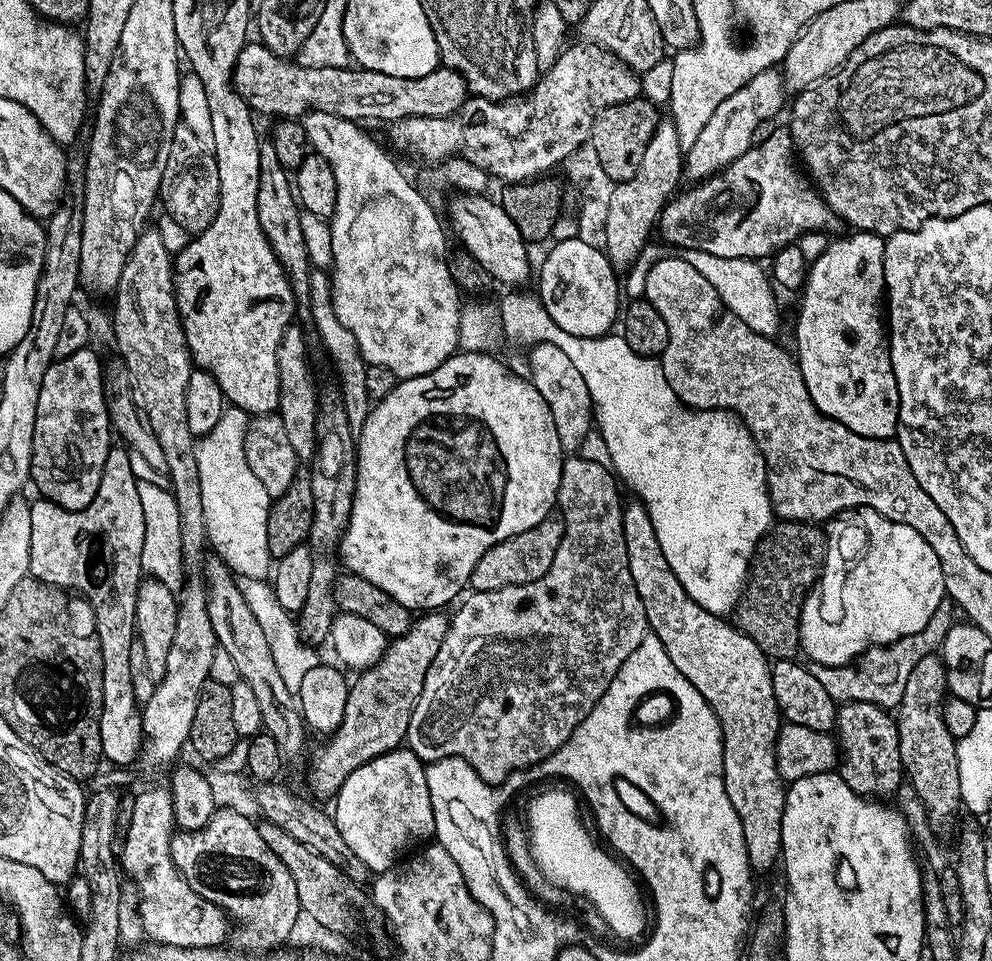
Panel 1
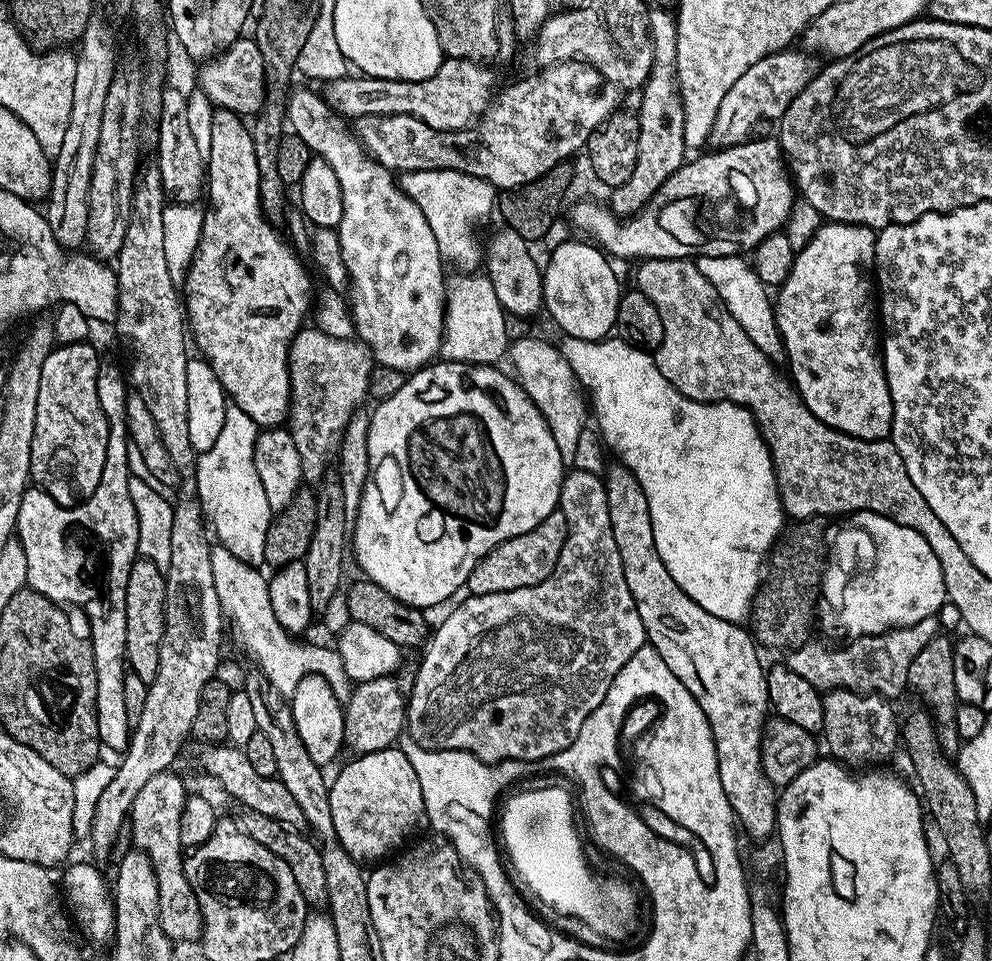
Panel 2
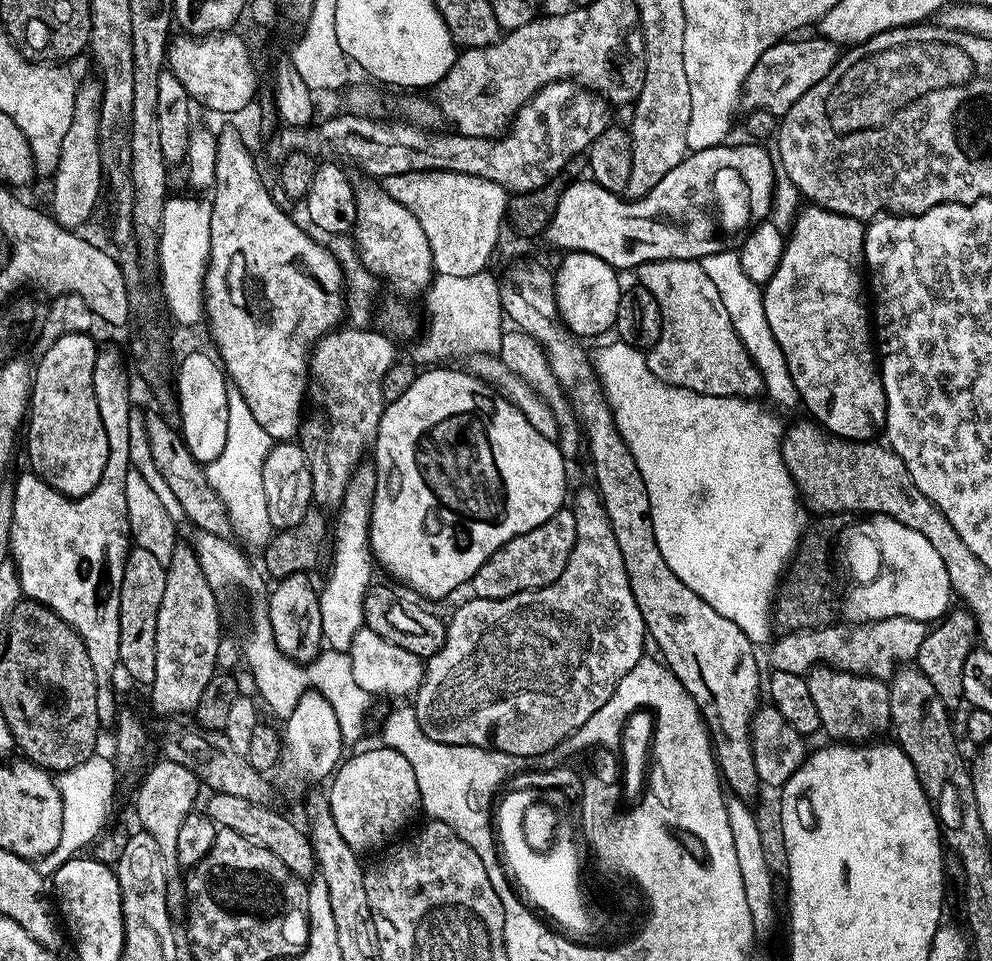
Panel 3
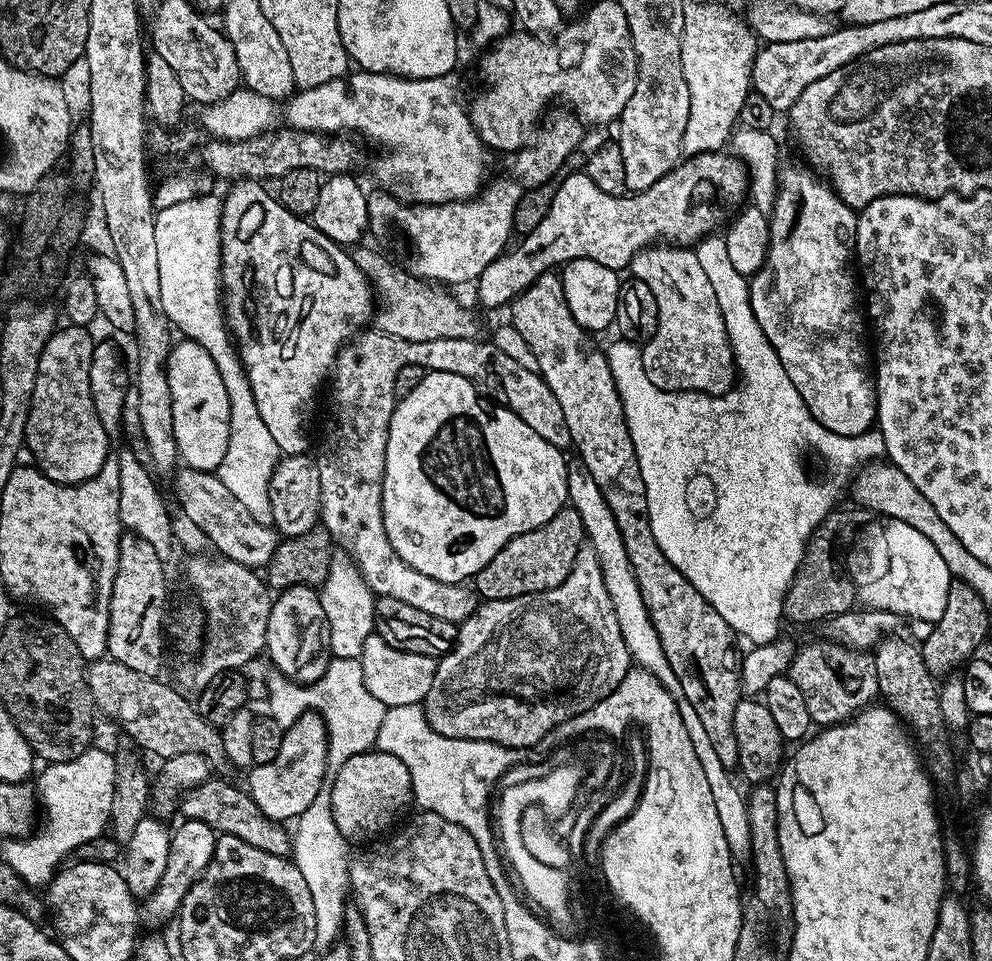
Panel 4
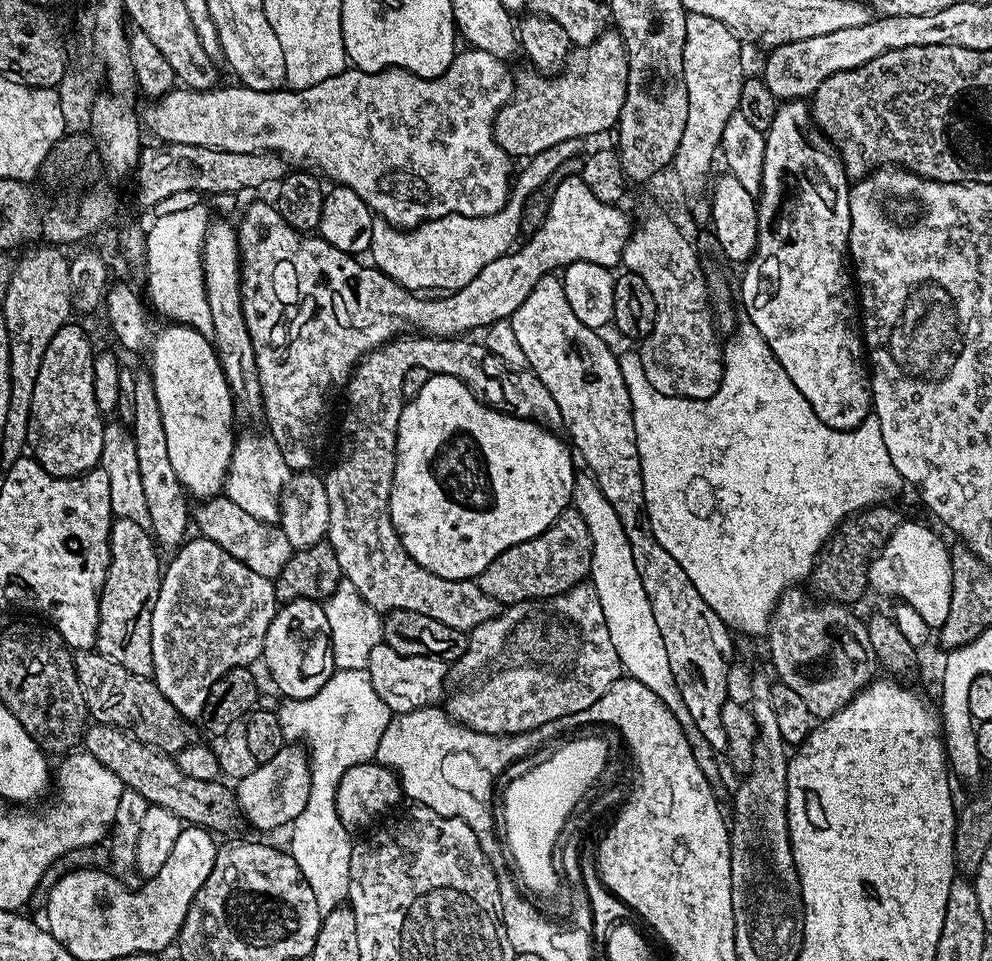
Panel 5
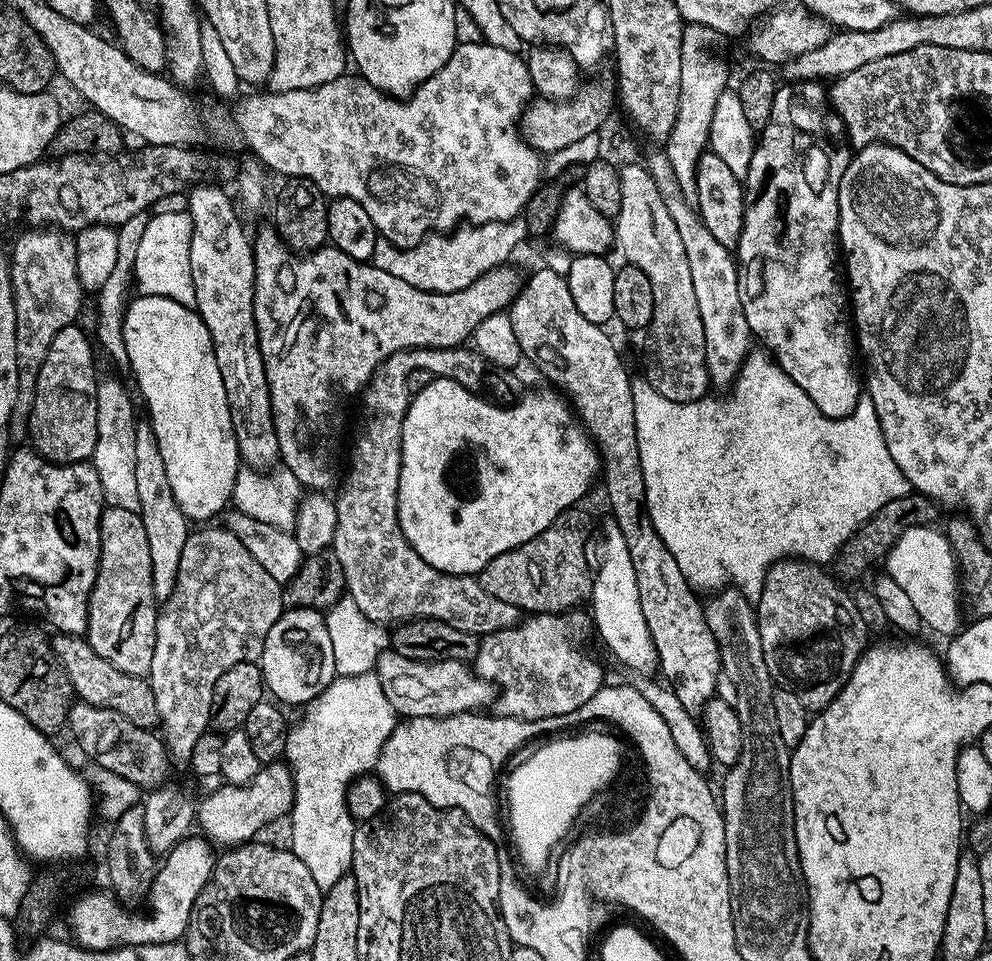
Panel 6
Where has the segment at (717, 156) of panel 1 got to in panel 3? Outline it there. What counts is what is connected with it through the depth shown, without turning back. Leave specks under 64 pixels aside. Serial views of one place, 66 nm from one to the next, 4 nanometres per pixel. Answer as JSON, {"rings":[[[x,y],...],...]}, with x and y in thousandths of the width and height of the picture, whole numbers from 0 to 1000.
{"rings":[[[791,40],[776,48],[776,52],[772,52],[772,56],[768,56],[764,65],[760,65],[760,73],[756,73],[748,97],[749,107],[754,108],[755,113],[776,114],[776,119],[789,122],[794,112],[800,110],[800,106],[804,106],[804,102],[808,102],[813,94],[817,94],[817,89],[829,85],[829,81],[837,77],[845,61],[845,47],[830,40],[802,41],[806,40]]]}

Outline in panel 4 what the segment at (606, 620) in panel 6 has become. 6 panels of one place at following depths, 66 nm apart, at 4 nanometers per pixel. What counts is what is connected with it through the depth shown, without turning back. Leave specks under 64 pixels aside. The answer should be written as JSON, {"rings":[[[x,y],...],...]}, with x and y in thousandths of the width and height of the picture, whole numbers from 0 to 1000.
{"rings":[[[610,532],[609,537],[587,536],[589,556],[595,568],[601,574],[603,585],[607,589],[607,601],[611,601],[611,614],[617,623],[617,630],[623,643],[623,651],[627,656],[627,664],[633,673],[638,688],[650,699],[655,700],[684,730],[688,751],[696,764],[696,772],[700,772],[700,780],[704,791],[708,793],[708,801],[712,804],[712,814],[716,817],[716,826],[720,826],[720,839],[724,843],[724,855],[728,855],[728,868],[732,868],[732,880],[736,880],[736,889],[743,900],[753,900],[758,894],[758,877],[756,876],[756,847],[751,825],[746,825],[744,817],[738,813],[739,804],[730,796],[728,789],[720,780],[711,758],[700,740],[700,735],[690,727],[688,714],[671,685],[671,676],[667,676],[667,668],[663,664],[663,656],[659,656],[659,647],[651,635],[651,626],[647,626],[647,618],[643,606],[639,601],[639,593],[635,589],[635,581],[631,576],[631,568],[627,564],[627,556],[623,552],[623,543],[619,543],[619,535]]]}

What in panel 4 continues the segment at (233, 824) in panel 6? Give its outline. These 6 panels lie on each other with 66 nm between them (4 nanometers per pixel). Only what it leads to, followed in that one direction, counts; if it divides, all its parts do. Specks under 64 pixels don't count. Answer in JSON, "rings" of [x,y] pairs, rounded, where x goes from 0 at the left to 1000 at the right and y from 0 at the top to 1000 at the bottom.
{"rings":[[[318,739],[304,742],[296,751],[296,755],[286,759],[284,778],[277,786],[277,790],[273,790],[268,796],[257,797],[249,804],[251,807],[248,823],[256,830],[260,843],[268,847],[268,851],[283,855],[297,854],[328,819],[333,798],[333,758],[327,754],[327,749],[328,746]]]}

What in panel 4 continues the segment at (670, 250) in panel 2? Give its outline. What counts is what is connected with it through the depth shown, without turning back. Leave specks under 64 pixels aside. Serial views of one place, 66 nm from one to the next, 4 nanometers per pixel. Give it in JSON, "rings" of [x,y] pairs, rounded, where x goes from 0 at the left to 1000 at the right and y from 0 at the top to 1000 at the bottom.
{"rings":[[[730,156],[725,158],[713,158],[712,160],[706,160],[704,162],[697,162],[682,171],[677,178],[672,179],[667,186],[663,189],[659,189],[659,194],[655,194],[649,200],[639,200],[628,204],[611,202],[611,198],[603,198],[603,194],[599,194],[599,189],[595,189],[592,178],[575,181],[575,183],[567,189],[565,195],[561,196],[560,201],[558,202],[558,208],[554,212],[552,220],[550,220],[550,225],[547,227],[546,231],[543,231],[542,235],[538,236],[538,239],[535,239],[532,245],[529,245],[527,249],[524,250],[525,254],[522,255],[520,259],[517,257],[515,260],[509,260],[504,263],[501,271],[494,273],[494,277],[490,277],[490,281],[486,281],[484,290],[479,292],[478,300],[480,300],[481,306],[484,307],[485,314],[488,315],[490,319],[504,320],[507,316],[508,319],[515,317],[516,313],[519,312],[521,308],[525,308],[525,306],[532,301],[547,283],[554,283],[564,280],[566,277],[576,273],[576,271],[594,271],[595,273],[604,273],[605,276],[611,277],[612,279],[628,281],[628,279],[632,280],[634,276],[636,276],[637,267],[640,266],[642,262],[646,262],[648,258],[656,258],[662,252],[672,252],[677,256],[701,256],[705,254],[710,247],[719,245],[719,242],[725,238],[722,236],[724,236],[726,232],[728,232],[727,234],[731,232],[729,208],[738,215],[738,219],[745,217],[747,213],[751,211],[752,201],[754,199],[754,176],[745,163],[741,160],[735,160]]]}

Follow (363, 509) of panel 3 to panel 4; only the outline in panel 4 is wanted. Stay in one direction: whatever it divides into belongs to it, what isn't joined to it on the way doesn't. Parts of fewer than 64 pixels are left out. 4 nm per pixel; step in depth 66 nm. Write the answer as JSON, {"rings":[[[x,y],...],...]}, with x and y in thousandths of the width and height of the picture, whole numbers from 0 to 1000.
{"rings":[[[347,571],[336,573],[333,595],[323,610],[322,622],[330,645],[332,680],[338,686],[362,686],[369,664],[376,661],[378,655],[379,621],[369,610],[355,579]]]}

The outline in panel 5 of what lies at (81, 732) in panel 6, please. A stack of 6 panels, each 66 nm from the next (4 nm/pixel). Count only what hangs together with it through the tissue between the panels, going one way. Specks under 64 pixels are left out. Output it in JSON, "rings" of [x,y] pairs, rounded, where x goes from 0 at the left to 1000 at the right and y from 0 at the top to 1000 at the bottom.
{"rings":[[[94,752],[86,761],[83,774],[88,783],[99,789],[99,793],[115,801],[126,818],[132,823],[134,820],[143,831],[149,832],[145,835],[171,843],[186,858],[209,862],[215,868],[223,868],[232,865],[238,856],[243,856],[242,836],[238,834],[237,823],[229,815],[188,805],[170,784],[161,781],[156,774],[143,772],[126,759],[116,758],[114,753]]]}

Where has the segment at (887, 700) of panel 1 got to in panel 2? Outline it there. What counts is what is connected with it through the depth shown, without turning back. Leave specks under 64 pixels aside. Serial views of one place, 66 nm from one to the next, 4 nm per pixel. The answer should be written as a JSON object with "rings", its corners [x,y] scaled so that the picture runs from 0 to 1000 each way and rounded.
{"rings":[[[945,640],[934,641],[915,652],[898,653],[885,661],[860,663],[855,669],[839,672],[843,674],[837,676],[822,666],[816,666],[797,675],[791,682],[790,690],[828,720],[857,717],[859,720],[877,721],[901,728],[911,718],[914,719],[914,703],[921,685],[949,659],[947,645]]]}

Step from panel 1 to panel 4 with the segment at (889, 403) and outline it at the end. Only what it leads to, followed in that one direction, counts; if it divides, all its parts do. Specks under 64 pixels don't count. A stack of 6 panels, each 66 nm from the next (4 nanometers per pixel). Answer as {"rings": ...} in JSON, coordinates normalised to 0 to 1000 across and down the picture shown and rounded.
{"rings":[[[790,173],[785,176],[785,200],[774,231],[774,263],[772,273],[757,288],[756,312],[764,339],[768,339],[772,352],[776,352],[776,360],[780,360],[784,373],[788,373],[788,381],[792,381],[792,389],[796,389],[796,398],[800,398],[804,410],[808,410],[808,418],[813,418],[817,431],[841,452],[864,454],[884,440],[883,398],[880,384],[871,383],[877,370],[867,359],[869,320],[863,317],[865,287],[861,282],[861,255],[864,222],[849,210],[822,178],[810,175]]]}

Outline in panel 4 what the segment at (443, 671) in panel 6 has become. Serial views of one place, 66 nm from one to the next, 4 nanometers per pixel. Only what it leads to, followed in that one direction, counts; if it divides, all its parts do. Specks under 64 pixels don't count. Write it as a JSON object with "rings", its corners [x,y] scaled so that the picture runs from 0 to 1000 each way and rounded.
{"rings":[[[374,661],[368,666],[365,678],[361,686],[361,703],[364,703],[365,714],[381,730],[387,733],[391,739],[406,739],[422,734],[438,714],[438,701],[441,688],[433,683],[425,681],[413,681],[405,676],[397,676],[393,668],[385,668],[381,661]]]}

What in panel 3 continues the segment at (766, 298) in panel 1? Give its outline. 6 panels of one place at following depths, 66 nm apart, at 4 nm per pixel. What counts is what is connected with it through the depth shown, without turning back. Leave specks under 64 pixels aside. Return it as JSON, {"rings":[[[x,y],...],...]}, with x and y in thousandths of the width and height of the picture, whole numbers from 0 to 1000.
{"rings":[[[731,260],[709,266],[705,271],[708,281],[712,281],[712,289],[724,298],[728,306],[728,314],[732,318],[732,327],[736,327],[736,335],[740,335],[740,343],[745,345],[752,364],[762,377],[762,384],[770,390],[773,411],[778,411],[790,425],[803,424],[802,403],[794,388],[792,368],[788,368],[788,360],[784,360],[784,352],[780,352],[780,343],[776,343],[776,335],[772,335],[770,322],[770,305],[767,297],[756,293],[752,281],[748,281],[745,261]]]}

